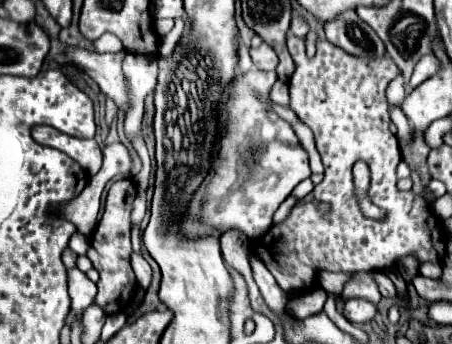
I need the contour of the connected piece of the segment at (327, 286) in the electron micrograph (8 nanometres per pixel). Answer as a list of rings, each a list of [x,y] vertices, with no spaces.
[[[328,272],[319,273],[319,284],[326,291],[340,296],[345,283],[353,276],[353,273]]]

